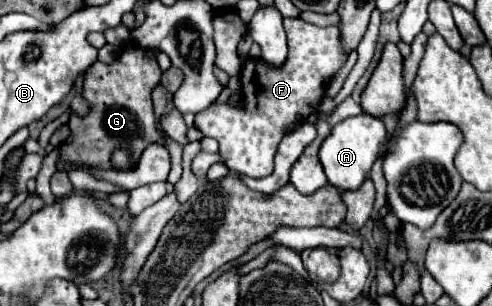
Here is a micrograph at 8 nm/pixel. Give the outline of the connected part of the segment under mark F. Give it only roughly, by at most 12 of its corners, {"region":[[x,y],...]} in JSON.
{"region":[[285,18],[289,58],[247,60],[245,106],[195,126],[227,168],[273,172],[285,126],[319,108],[347,62],[337,26]]}

